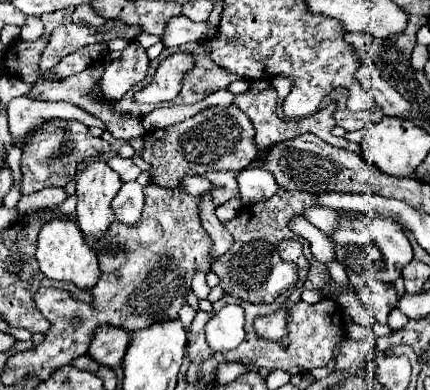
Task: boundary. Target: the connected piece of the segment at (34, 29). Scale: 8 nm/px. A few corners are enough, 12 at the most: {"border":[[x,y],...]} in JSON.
{"border":[[26,16],[22,40],[36,40],[44,34],[38,16]]}

